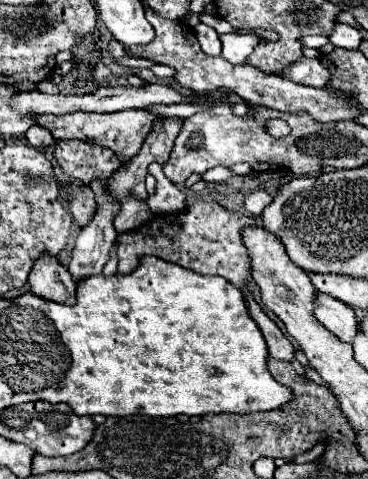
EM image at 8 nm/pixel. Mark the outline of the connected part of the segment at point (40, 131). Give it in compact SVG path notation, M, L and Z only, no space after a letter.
M37 124L31 126L31 128L25 132L25 136L27 136L29 144L35 146L35 148L47 148L47 146L55 144L55 138L51 136L51 132L45 130L43 126L37 126Z

